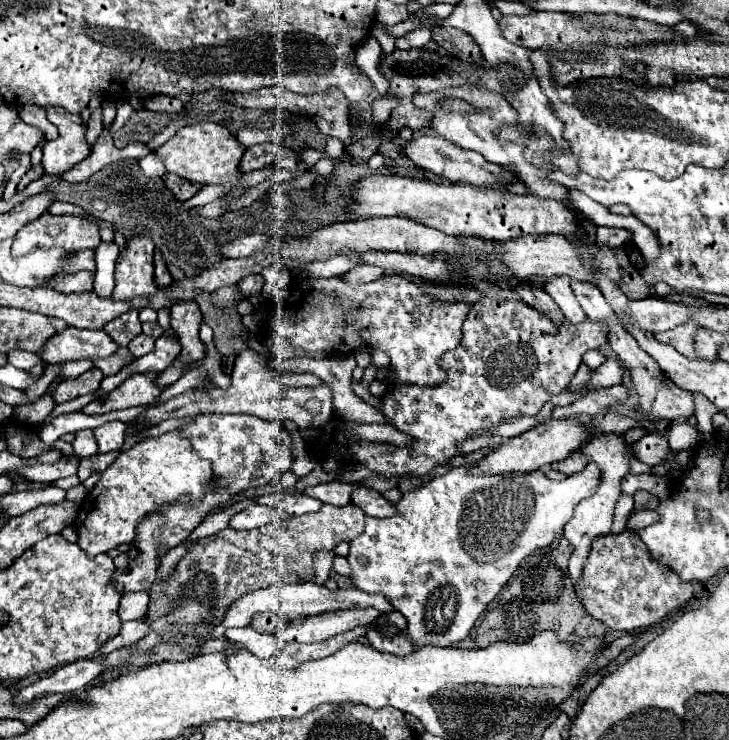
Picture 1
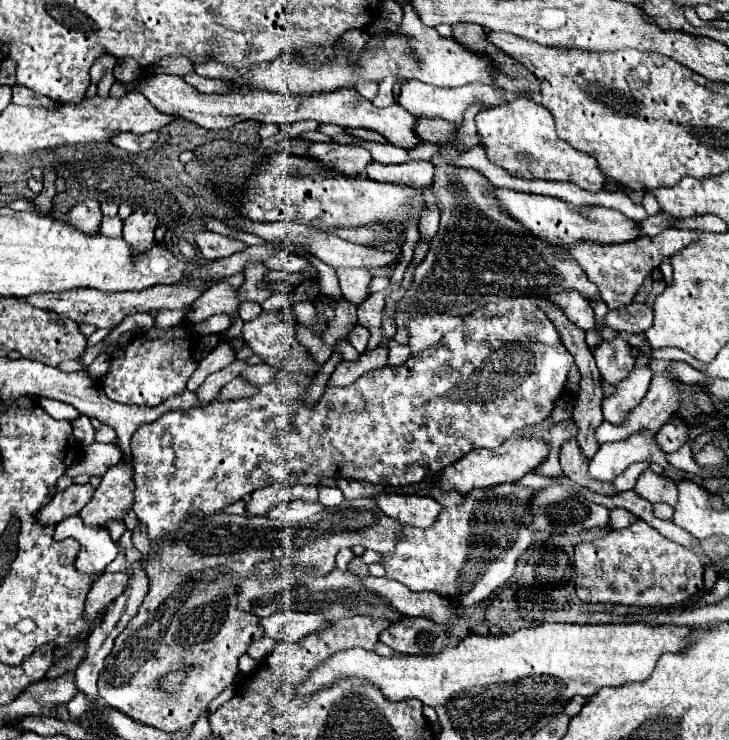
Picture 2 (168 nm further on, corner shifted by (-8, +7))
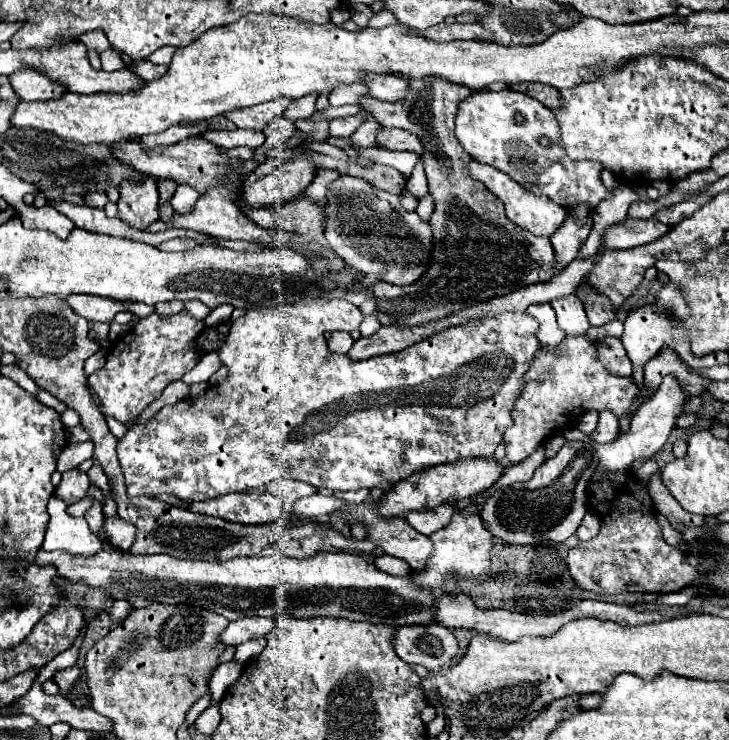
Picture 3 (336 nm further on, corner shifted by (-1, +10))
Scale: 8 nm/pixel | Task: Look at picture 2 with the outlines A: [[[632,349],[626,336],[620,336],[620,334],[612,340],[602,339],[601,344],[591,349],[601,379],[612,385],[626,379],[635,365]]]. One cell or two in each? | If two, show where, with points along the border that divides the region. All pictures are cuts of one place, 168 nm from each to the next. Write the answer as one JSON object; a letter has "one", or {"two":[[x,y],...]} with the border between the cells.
{"A":"one"}

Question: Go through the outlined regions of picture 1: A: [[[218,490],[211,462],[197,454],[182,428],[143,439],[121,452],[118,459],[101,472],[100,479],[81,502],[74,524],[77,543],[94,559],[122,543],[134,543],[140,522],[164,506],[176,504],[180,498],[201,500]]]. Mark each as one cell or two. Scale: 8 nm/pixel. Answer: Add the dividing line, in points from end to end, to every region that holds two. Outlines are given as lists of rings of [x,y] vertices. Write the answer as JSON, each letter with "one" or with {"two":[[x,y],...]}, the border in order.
{"A":"one"}

